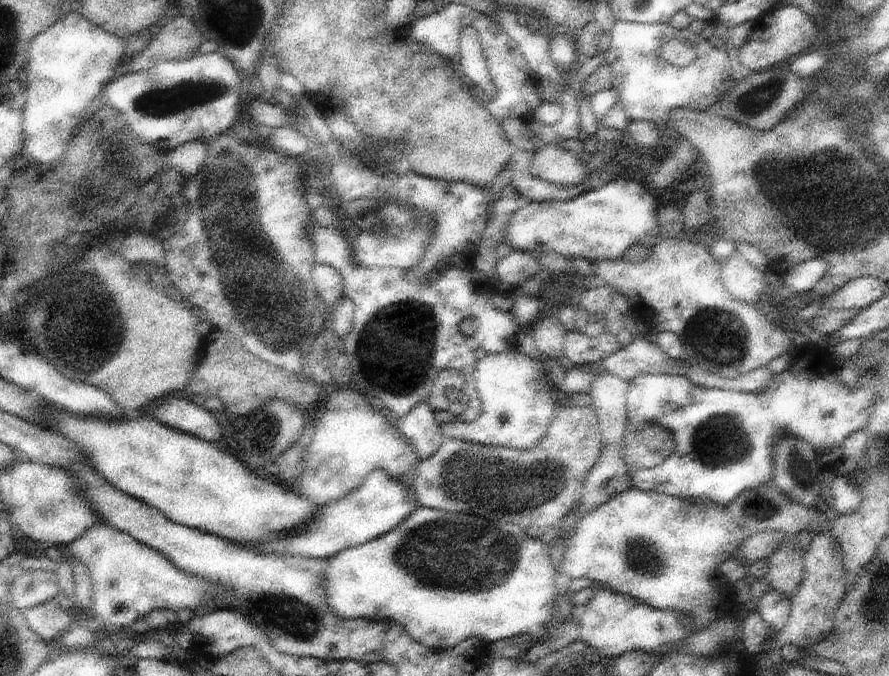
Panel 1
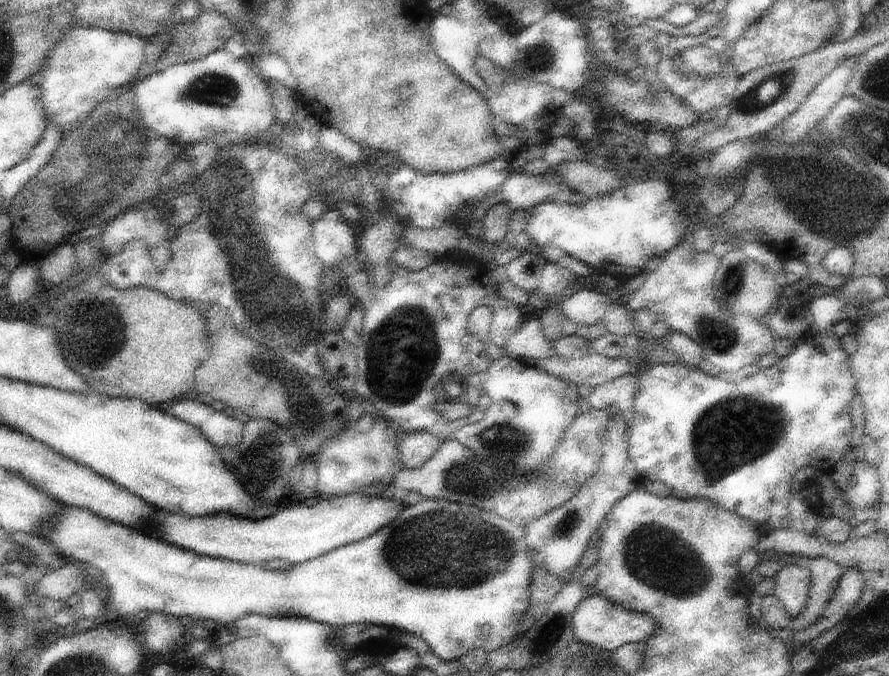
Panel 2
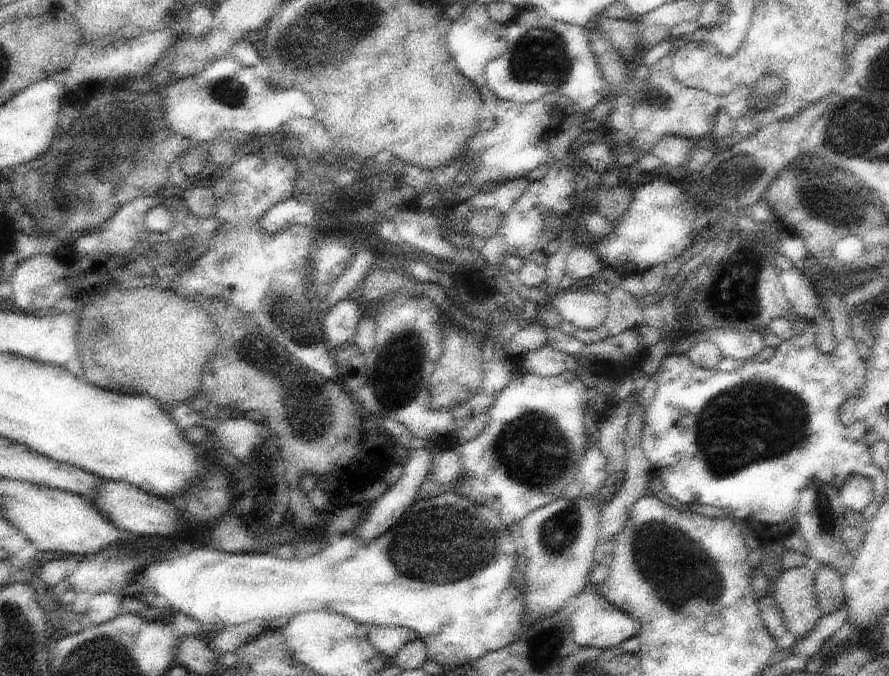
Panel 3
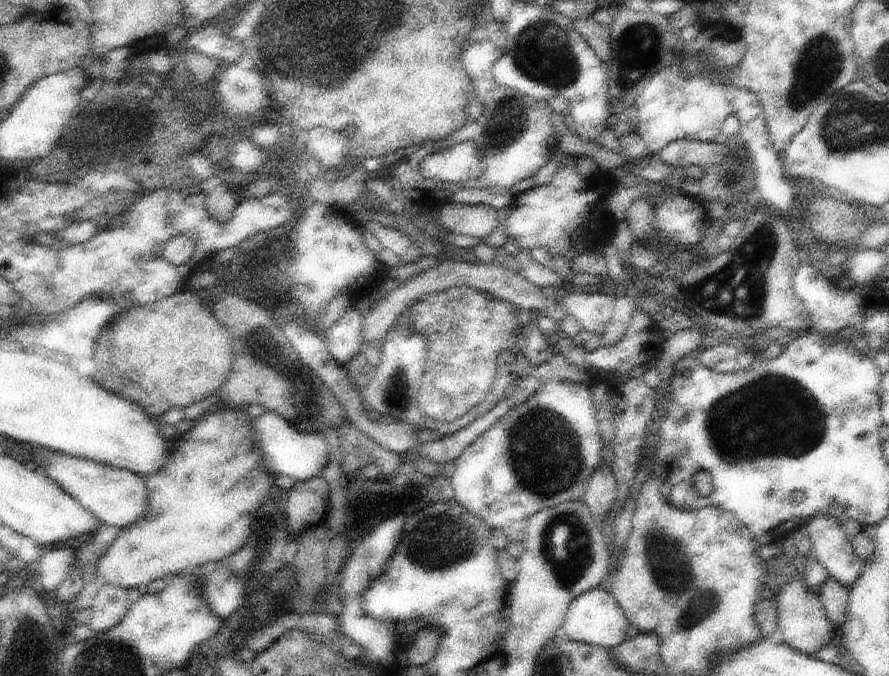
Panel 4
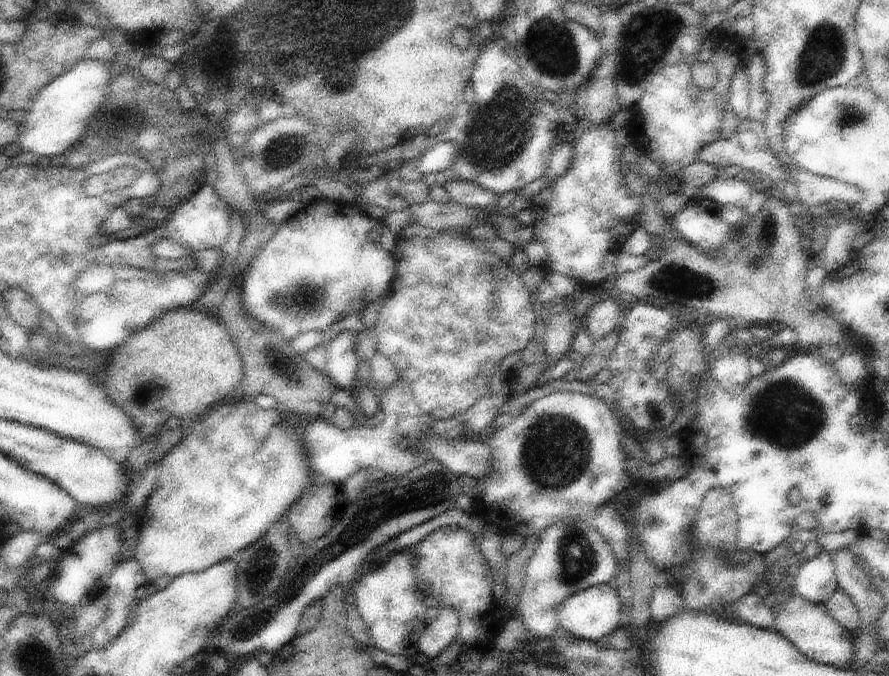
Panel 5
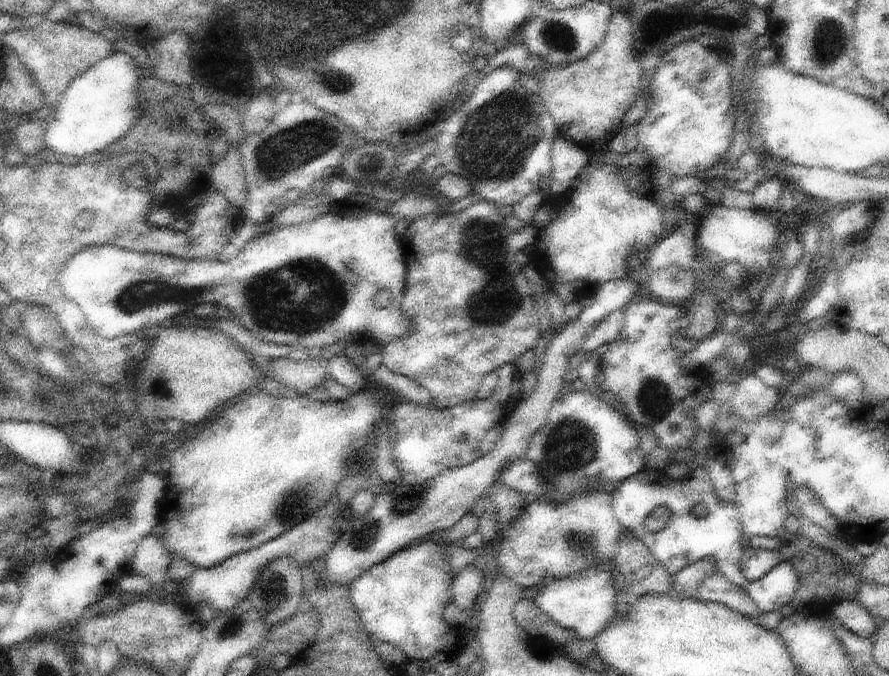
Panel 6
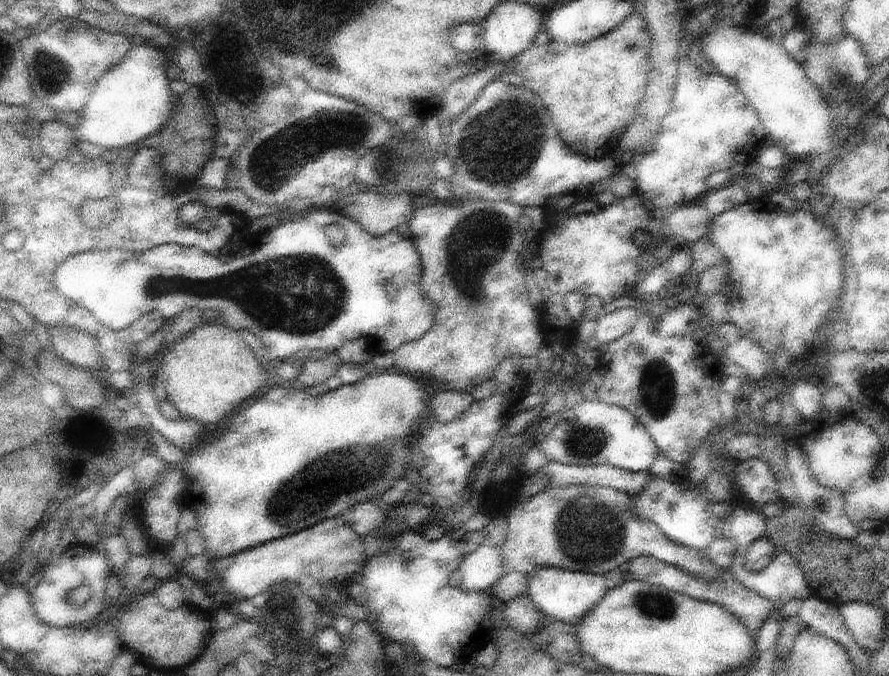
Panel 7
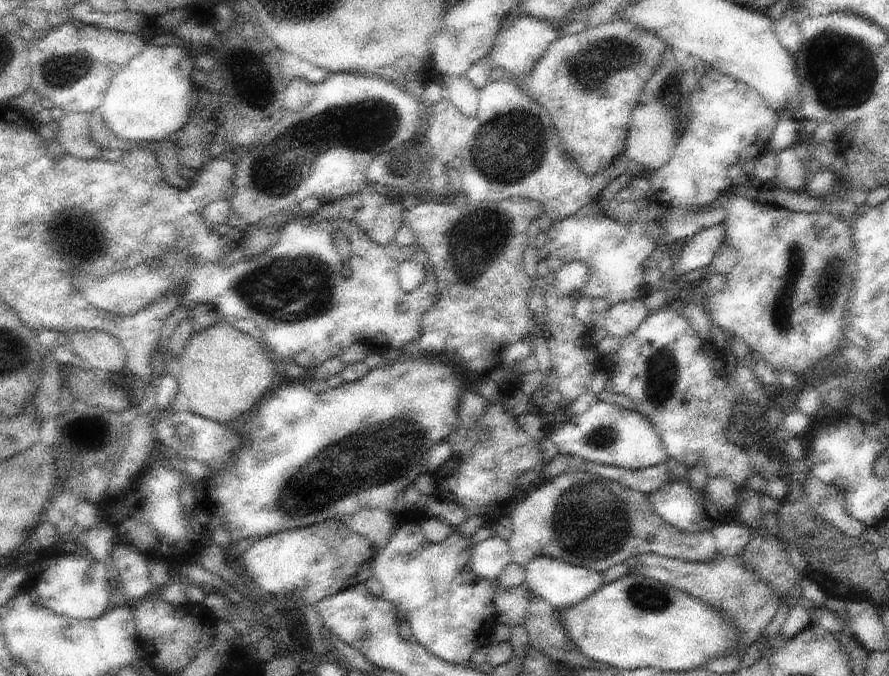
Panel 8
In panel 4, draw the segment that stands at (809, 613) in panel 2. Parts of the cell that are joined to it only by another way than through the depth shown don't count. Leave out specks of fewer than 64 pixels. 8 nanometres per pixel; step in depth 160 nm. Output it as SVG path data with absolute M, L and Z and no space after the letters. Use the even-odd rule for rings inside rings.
M830 576L830 578L826 578L826 584L822 584L818 596L828 619L837 628L841 628L848 611L849 591L846 586L843 586L838 580Z

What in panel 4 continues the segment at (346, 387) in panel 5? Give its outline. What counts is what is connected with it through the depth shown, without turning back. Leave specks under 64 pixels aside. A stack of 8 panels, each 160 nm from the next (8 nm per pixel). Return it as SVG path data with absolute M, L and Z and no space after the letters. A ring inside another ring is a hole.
M348 308L346 314L342 314L338 322L325 333L325 341L332 358L346 366L361 350L363 343L365 313L356 308Z

